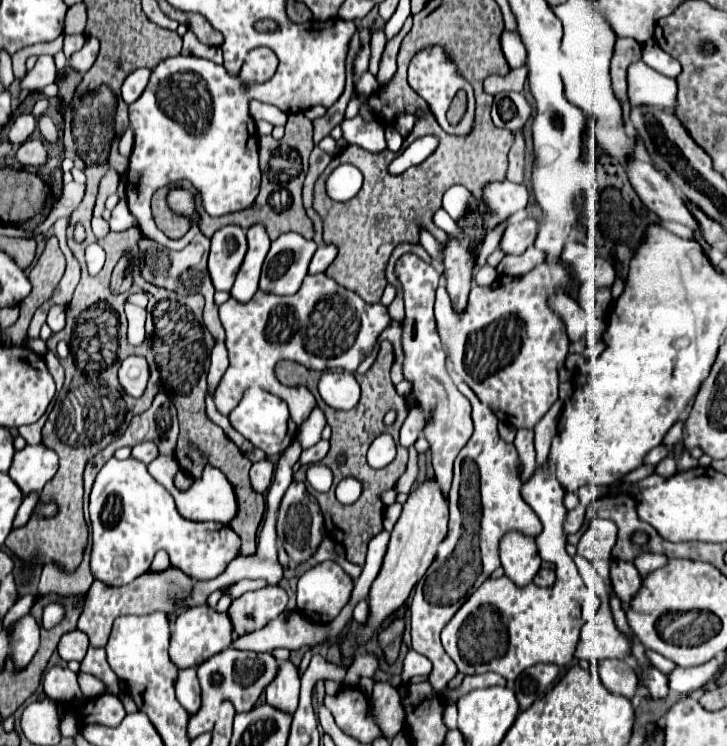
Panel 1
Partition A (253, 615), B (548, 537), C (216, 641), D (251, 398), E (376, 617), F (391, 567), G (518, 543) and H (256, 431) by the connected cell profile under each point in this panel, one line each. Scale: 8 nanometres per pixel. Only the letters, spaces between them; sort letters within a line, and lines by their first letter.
A
B
C
D H
E F
G

